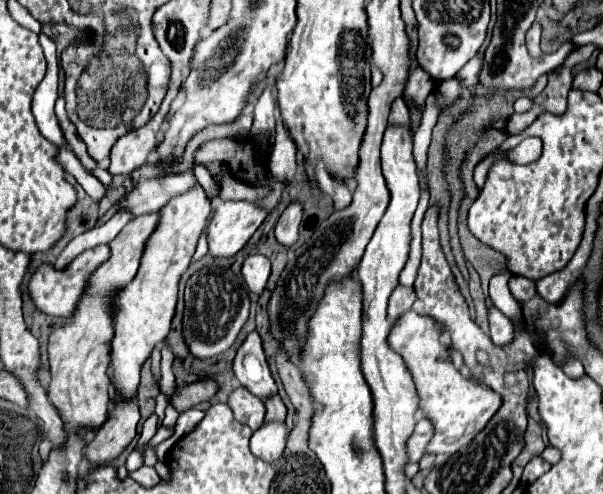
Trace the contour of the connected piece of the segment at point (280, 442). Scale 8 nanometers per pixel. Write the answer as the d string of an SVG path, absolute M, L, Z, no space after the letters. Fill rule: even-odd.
M263 422L251 436L251 452L261 460L275 464L285 450L287 426L285 422Z

